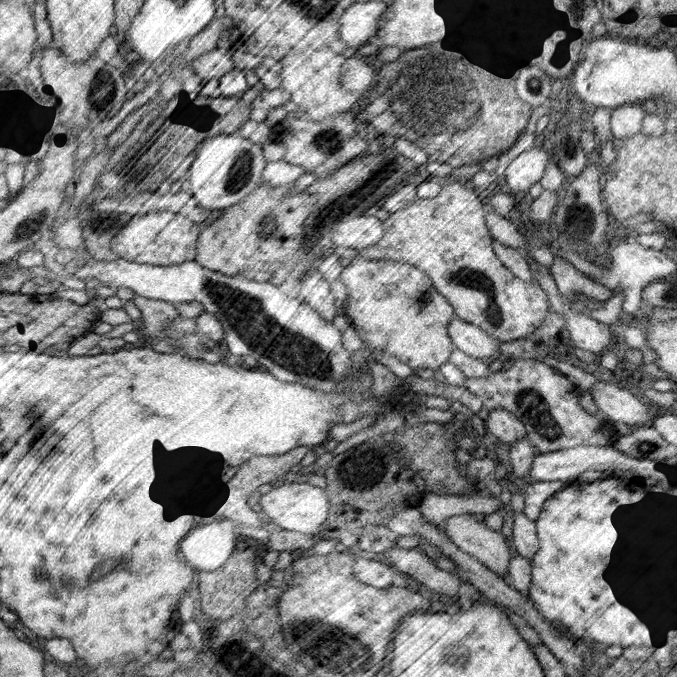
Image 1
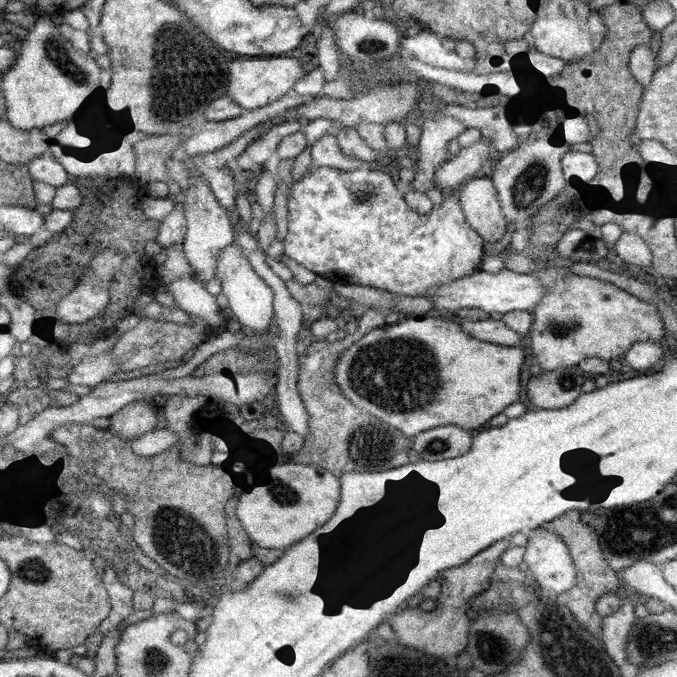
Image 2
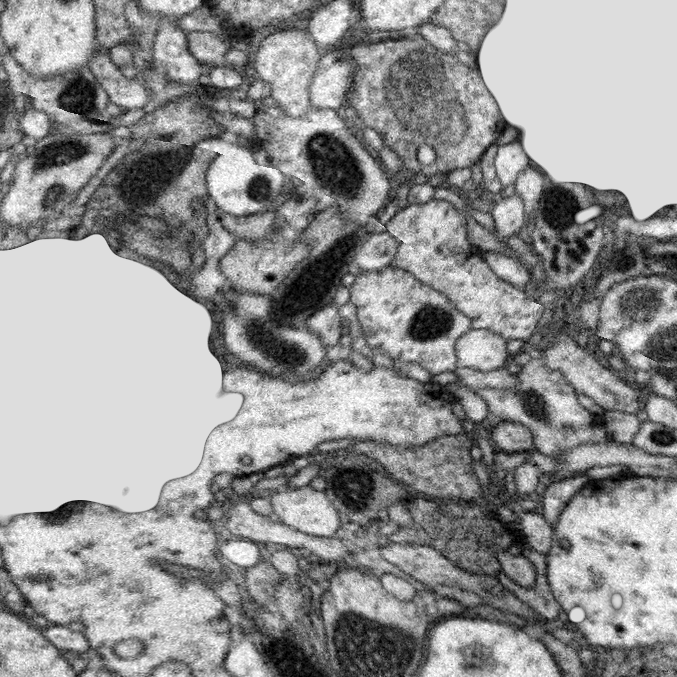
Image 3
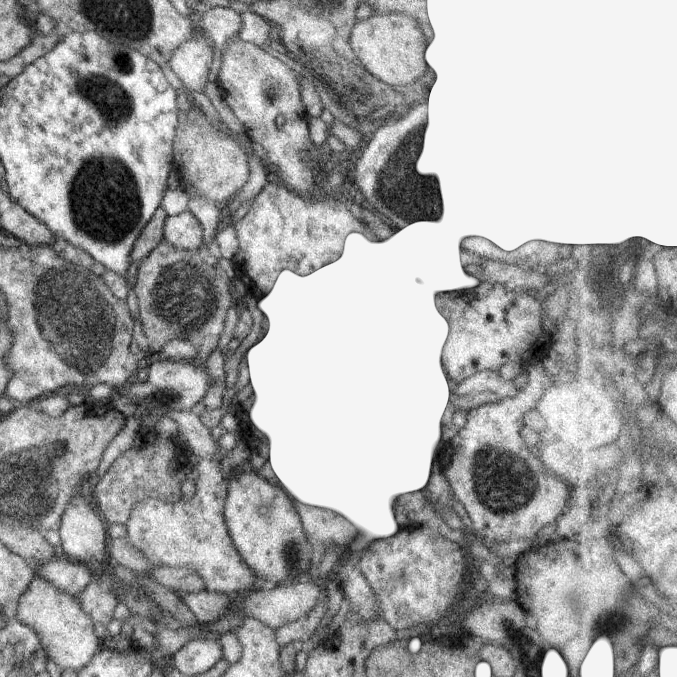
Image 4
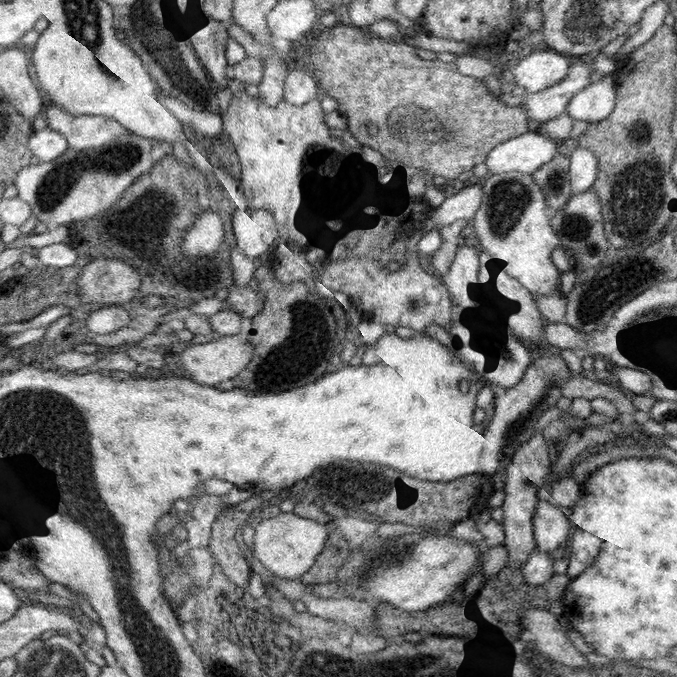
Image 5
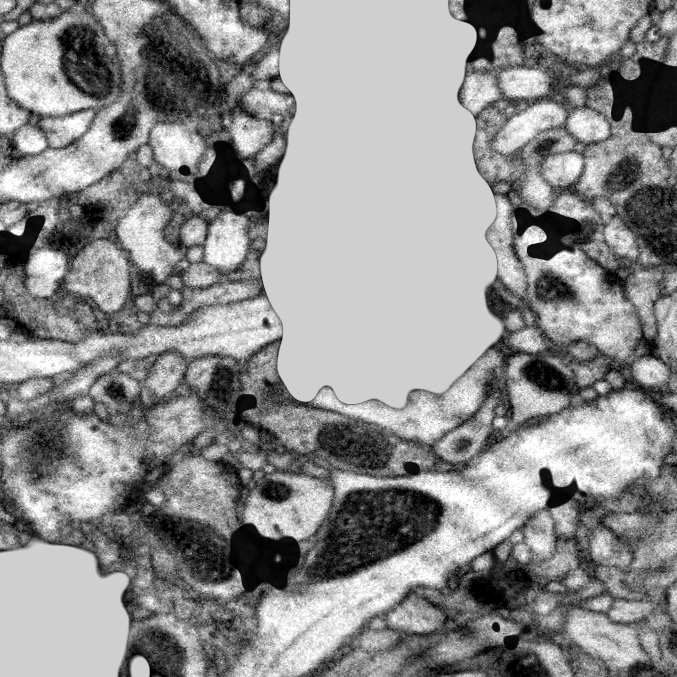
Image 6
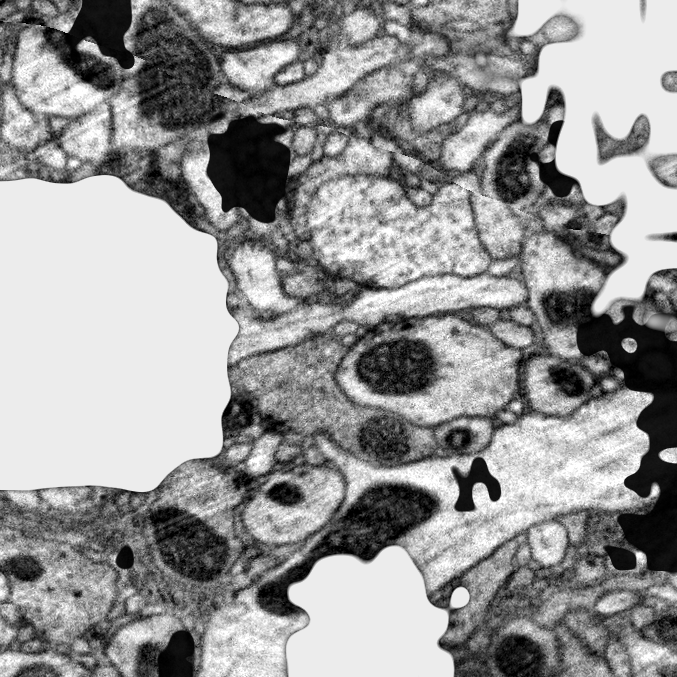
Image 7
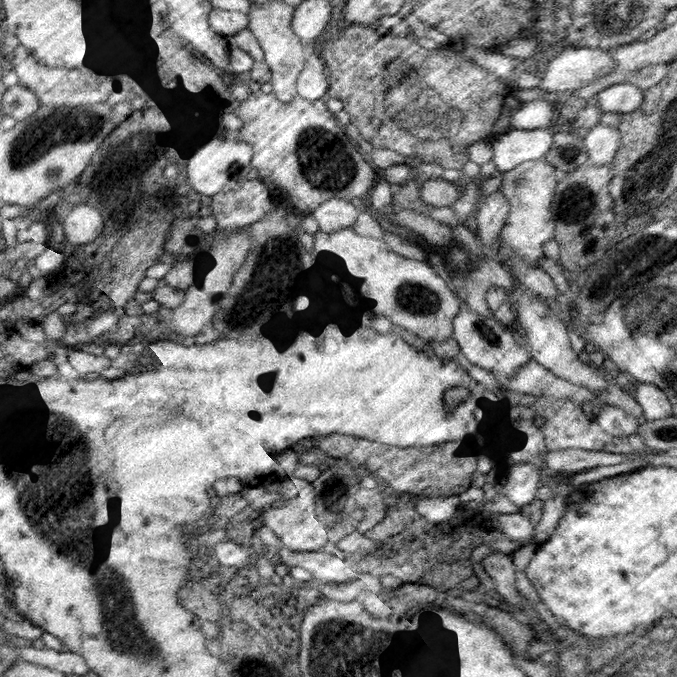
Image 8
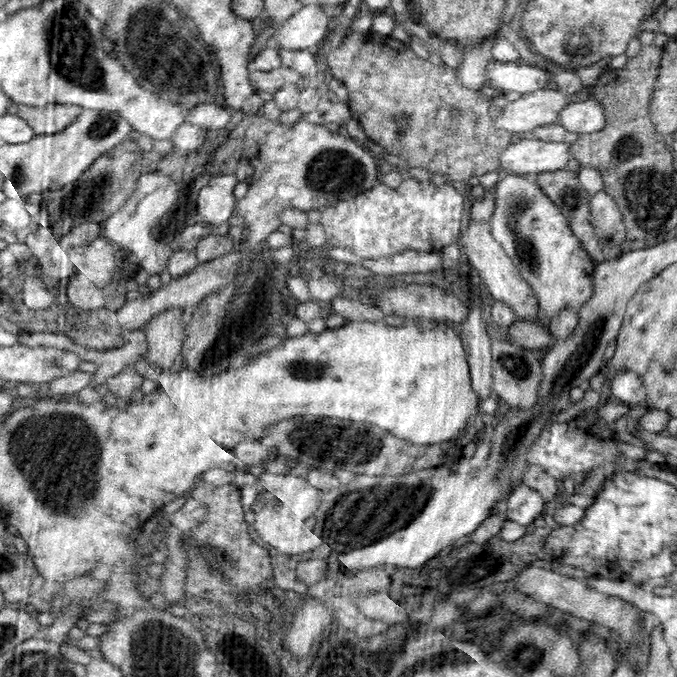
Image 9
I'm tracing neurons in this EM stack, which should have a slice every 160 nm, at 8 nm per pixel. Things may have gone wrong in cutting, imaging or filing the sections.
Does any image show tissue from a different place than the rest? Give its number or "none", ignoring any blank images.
4

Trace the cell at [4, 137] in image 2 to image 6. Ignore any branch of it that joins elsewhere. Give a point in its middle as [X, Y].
[3, 114]

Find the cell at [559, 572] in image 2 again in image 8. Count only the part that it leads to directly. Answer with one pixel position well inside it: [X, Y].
[522, 478]

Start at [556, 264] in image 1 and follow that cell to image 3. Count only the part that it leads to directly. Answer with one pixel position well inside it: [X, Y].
[435, 244]

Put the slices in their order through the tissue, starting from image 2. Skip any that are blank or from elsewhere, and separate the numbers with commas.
2, 7, 6, 9, 5, 8, 3, 1

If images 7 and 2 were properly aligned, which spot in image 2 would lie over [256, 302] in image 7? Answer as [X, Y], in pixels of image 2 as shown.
[234, 293]

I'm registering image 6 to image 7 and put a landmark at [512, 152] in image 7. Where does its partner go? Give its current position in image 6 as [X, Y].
[530, 161]

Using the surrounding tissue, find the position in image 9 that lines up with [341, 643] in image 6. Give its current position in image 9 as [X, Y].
[339, 648]

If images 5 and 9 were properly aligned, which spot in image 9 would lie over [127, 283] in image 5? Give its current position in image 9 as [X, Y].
[96, 249]

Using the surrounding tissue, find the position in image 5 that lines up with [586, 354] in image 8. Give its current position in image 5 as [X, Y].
[578, 352]

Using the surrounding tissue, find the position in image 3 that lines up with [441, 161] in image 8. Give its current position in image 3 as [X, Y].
[457, 179]

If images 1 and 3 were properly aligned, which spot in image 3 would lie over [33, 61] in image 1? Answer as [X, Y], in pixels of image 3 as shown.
[0, 54]

